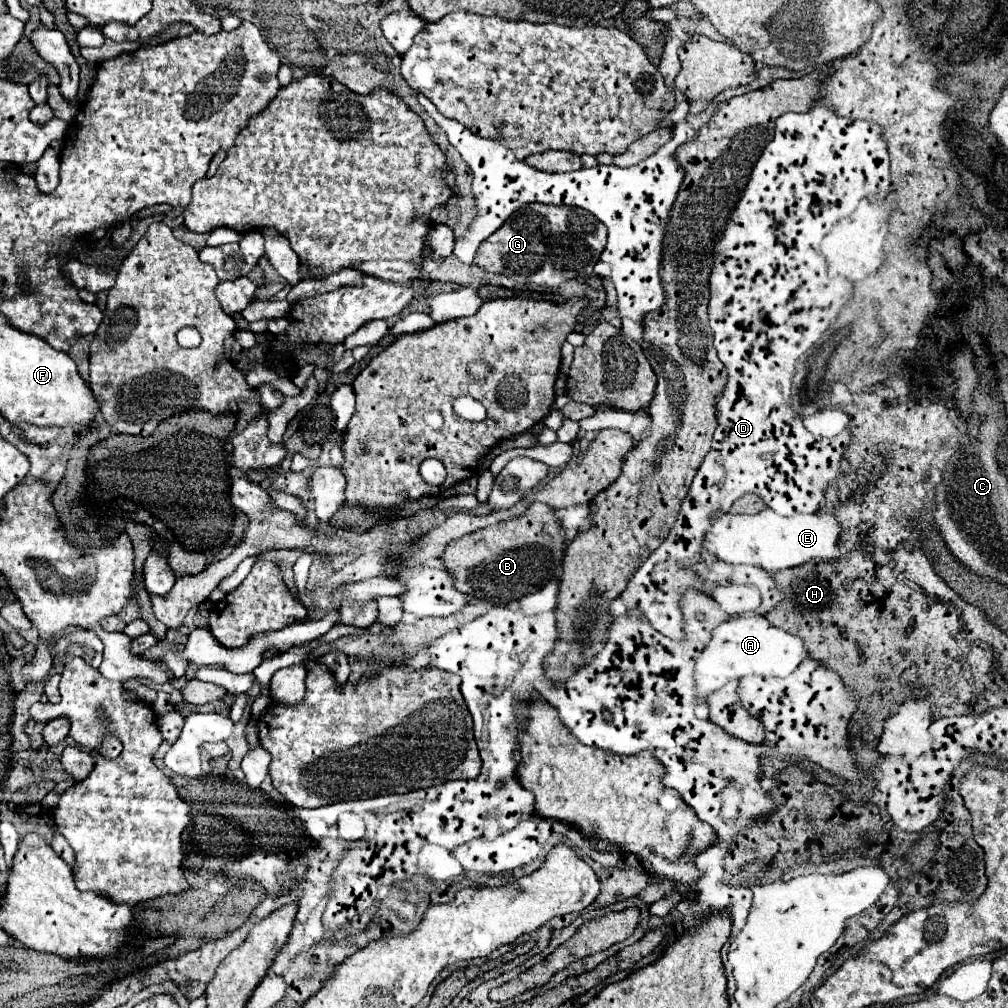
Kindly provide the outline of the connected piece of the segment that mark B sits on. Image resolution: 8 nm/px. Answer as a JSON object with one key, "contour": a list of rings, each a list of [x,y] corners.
{"contour":[[[537,502],[531,504],[519,518],[511,518],[451,540],[443,550],[441,562],[453,576],[453,584],[459,592],[489,602],[511,602],[543,588],[551,578],[555,578],[561,558],[563,530],[553,516],[553,508]]]}

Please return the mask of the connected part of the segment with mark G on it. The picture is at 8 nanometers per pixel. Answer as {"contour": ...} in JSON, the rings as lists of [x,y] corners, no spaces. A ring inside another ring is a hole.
{"contour":[[[525,204],[525,208],[519,208],[497,232],[481,242],[473,264],[485,272],[503,274],[519,284],[537,284],[547,288],[557,288],[571,278],[591,274],[607,244],[607,228],[593,214],[585,214],[581,208],[577,210],[585,222],[573,226],[573,222],[567,222],[571,212],[575,212],[573,206]]]}

